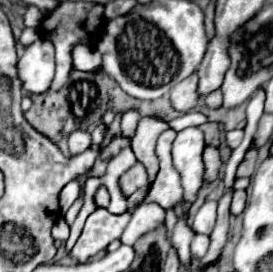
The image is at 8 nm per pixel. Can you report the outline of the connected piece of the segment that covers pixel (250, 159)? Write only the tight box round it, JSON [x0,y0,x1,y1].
[235,144,257,178]

